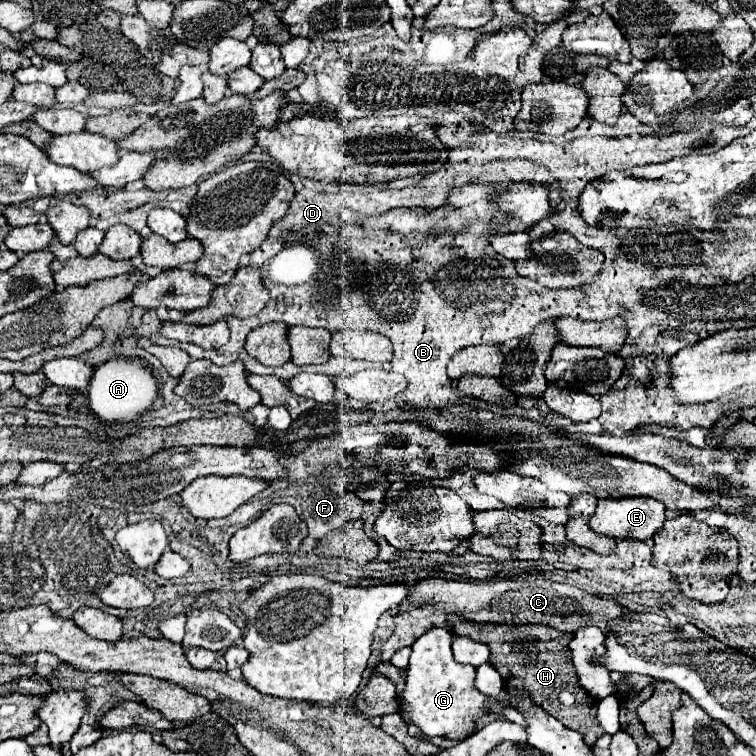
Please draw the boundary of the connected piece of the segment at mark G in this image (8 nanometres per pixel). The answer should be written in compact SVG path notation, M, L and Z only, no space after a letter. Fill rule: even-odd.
M432 627L412 643L406 687L402 701L408 705L408 717L416 723L426 737L448 737L462 739L480 731L488 721L504 717L502 713L490 711L484 695L476 689L476 669L472 665L460 665L452 657L452 633L442 627Z

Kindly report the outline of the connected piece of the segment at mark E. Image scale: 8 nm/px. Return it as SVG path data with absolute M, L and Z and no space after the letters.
M622 497L622 499L600 499L596 513L590 517L590 527L608 537L616 539L636 539L636 541L648 541L664 523L664 505L650 497Z

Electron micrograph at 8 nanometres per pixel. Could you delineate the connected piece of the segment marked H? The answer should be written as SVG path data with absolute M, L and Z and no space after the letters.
M452 617L452 631L456 635L468 635L476 641L488 643L492 655L490 663L504 677L508 687L524 687L532 701L566 727L582 733L588 747L596 743L596 739L604 733L596 719L596 699L578 683L576 669L572 665L572 653L568 643L572 635L560 633L546 625L500 625L500 623L474 623Z

